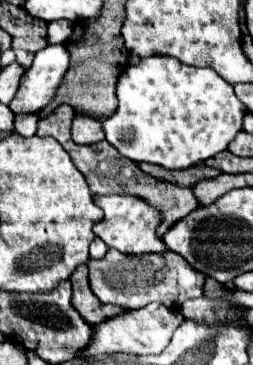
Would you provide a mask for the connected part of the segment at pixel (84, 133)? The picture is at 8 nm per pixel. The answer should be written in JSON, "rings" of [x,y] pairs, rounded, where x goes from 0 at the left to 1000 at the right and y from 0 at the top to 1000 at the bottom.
{"rings":[[[304,312],[289,329],[289,384],[304,395],[375,395],[415,378],[407,340],[344,312]]]}

